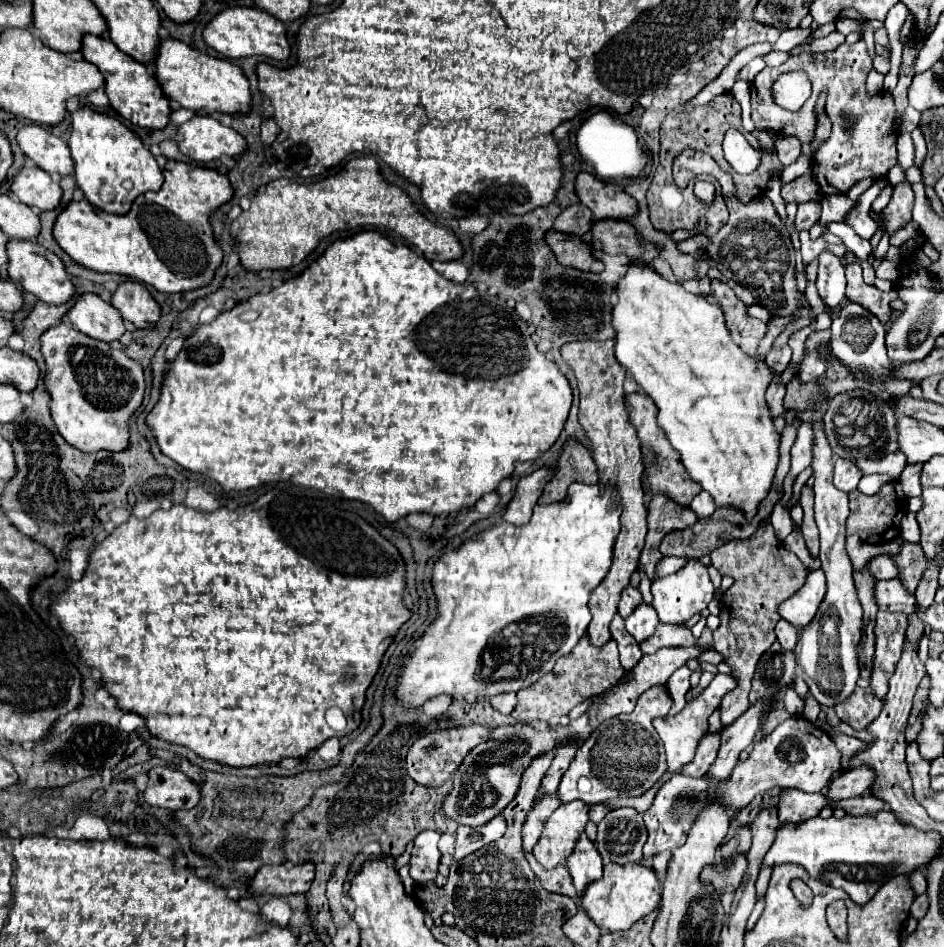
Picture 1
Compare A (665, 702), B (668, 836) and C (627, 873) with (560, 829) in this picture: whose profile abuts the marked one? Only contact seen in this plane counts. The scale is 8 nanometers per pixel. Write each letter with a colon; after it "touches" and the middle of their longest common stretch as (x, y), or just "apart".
A: touches (578, 799)
B: apart
C: apart

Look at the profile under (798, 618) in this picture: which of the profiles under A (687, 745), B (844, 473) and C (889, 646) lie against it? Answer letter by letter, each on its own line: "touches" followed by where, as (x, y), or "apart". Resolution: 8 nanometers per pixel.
A: apart
B: apart
C: apart

